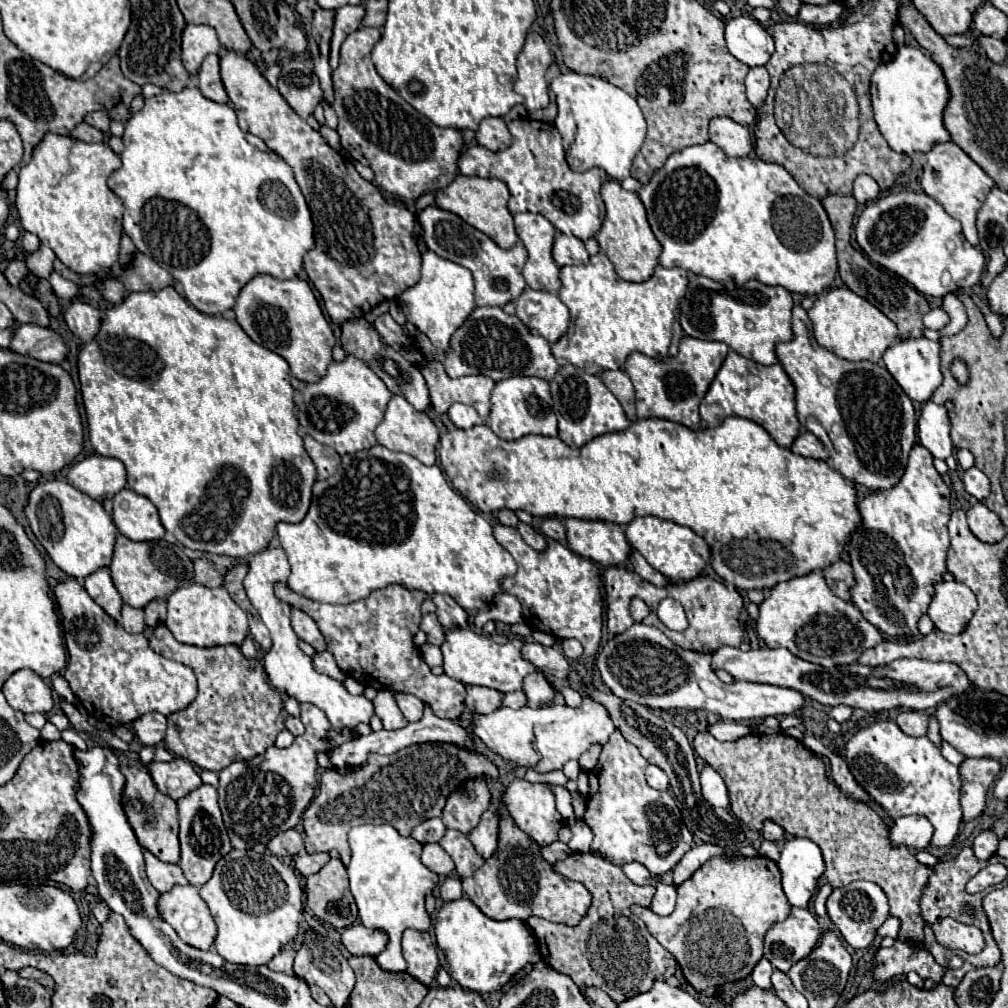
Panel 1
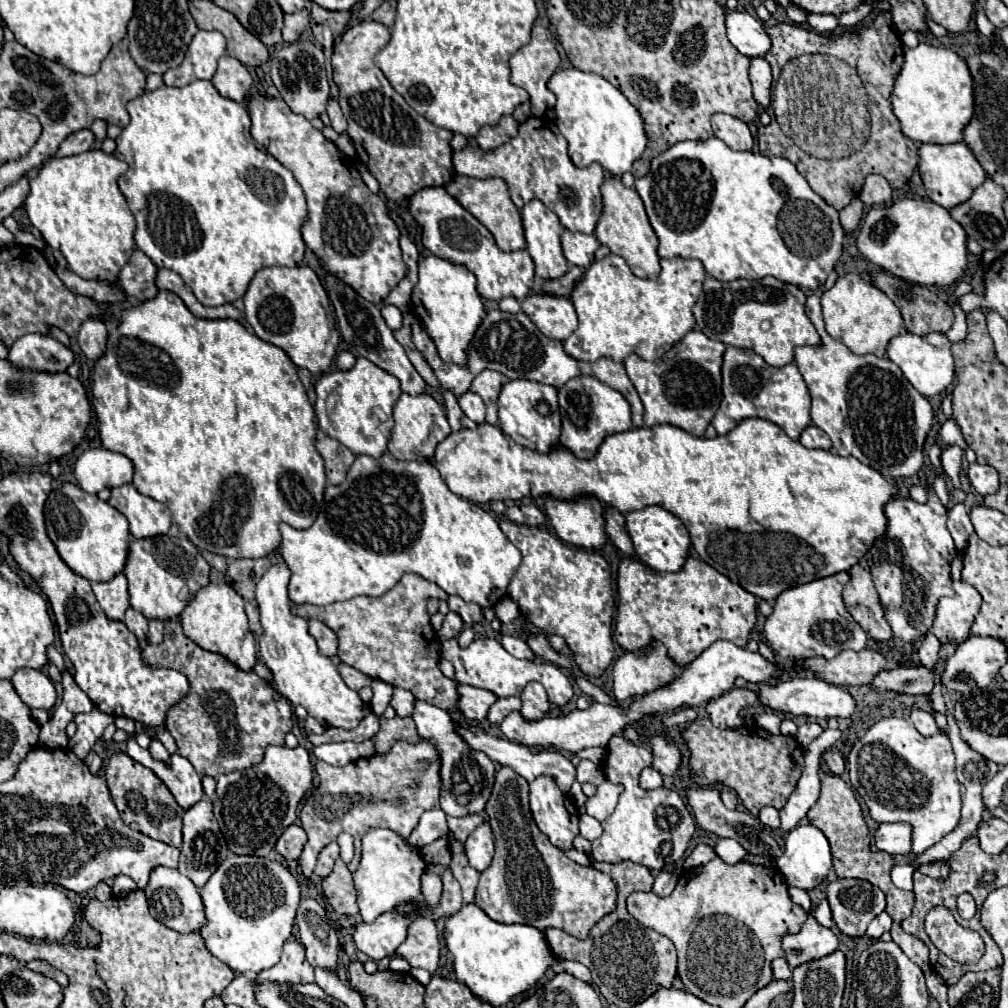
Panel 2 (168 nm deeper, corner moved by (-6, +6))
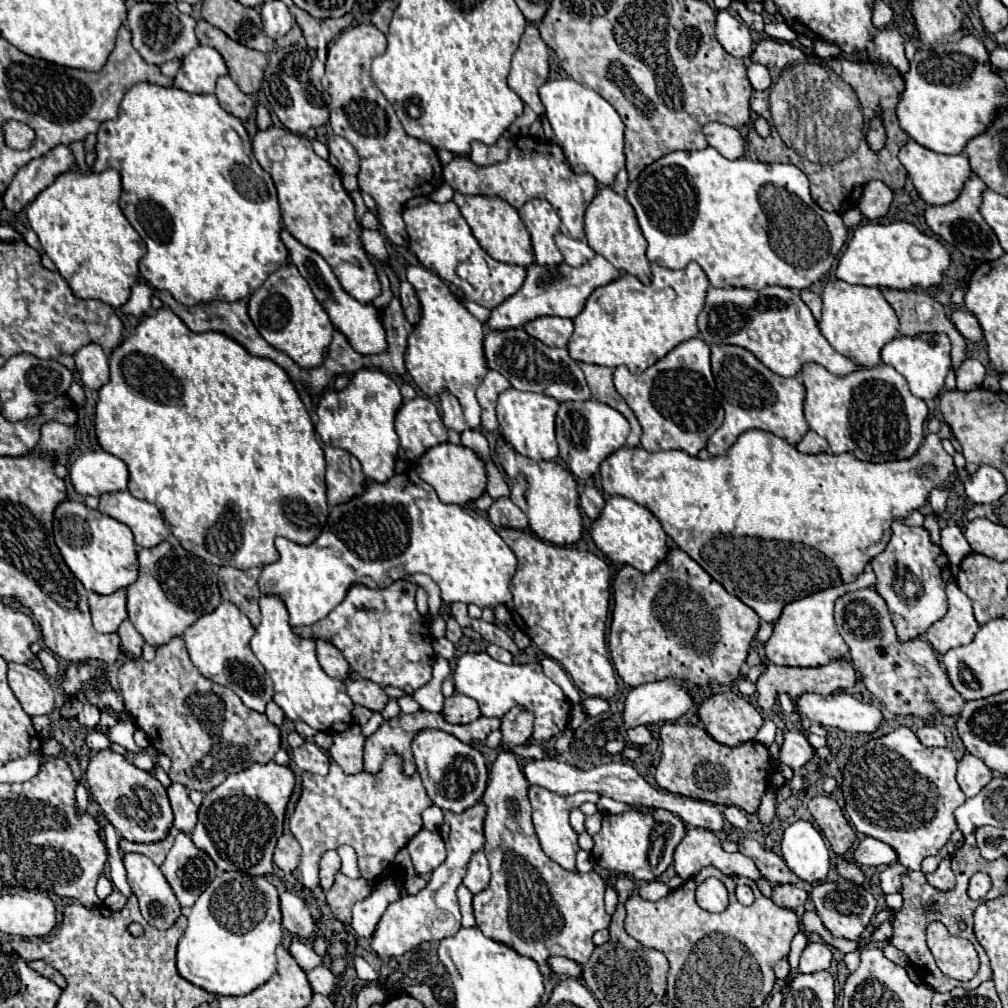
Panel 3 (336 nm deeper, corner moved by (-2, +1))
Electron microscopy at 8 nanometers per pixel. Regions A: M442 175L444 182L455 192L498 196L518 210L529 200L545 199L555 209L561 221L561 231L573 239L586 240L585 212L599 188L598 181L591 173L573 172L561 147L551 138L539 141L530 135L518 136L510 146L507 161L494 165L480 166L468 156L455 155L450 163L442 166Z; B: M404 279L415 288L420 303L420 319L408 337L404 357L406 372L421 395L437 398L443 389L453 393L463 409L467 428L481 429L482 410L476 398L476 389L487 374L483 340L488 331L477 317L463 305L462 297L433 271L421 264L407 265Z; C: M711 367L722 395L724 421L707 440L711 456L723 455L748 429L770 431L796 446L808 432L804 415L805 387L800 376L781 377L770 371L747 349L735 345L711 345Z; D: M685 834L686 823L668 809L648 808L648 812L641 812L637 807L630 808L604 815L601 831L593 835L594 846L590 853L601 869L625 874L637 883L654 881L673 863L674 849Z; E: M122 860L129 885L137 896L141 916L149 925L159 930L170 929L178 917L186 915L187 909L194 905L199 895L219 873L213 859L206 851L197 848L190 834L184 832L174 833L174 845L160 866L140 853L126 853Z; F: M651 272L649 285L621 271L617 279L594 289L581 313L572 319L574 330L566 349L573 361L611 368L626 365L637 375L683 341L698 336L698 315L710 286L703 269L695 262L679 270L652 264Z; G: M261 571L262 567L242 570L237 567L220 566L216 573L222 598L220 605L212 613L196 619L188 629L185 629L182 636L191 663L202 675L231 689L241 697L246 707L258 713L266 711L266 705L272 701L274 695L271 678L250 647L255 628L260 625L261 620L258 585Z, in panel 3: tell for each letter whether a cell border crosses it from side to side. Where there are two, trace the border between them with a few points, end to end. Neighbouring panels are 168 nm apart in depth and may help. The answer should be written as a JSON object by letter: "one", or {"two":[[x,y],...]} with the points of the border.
{"A":"one","B":"one","C":"one","D":"one","E":{"two":[[160,866],[160,871],[172,888],[180,906],[185,911]]},"F":"one","G":{"two":[[222,600],[230,600],[245,615],[254,628]]}}

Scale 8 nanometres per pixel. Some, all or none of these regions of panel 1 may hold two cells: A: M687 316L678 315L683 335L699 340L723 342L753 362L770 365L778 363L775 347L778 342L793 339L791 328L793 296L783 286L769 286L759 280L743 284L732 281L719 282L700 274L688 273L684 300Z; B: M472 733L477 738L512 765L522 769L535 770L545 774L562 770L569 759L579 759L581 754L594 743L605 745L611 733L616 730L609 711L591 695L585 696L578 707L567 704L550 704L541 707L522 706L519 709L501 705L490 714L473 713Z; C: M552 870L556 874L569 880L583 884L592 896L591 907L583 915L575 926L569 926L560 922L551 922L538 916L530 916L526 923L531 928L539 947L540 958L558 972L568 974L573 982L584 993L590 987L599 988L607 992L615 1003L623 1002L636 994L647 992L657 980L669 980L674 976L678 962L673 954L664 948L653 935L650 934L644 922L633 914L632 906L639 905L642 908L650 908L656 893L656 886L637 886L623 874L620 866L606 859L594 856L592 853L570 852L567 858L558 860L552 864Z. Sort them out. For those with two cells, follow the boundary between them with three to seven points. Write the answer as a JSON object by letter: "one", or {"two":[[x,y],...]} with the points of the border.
{"A":"one","B":"one","C":"one"}

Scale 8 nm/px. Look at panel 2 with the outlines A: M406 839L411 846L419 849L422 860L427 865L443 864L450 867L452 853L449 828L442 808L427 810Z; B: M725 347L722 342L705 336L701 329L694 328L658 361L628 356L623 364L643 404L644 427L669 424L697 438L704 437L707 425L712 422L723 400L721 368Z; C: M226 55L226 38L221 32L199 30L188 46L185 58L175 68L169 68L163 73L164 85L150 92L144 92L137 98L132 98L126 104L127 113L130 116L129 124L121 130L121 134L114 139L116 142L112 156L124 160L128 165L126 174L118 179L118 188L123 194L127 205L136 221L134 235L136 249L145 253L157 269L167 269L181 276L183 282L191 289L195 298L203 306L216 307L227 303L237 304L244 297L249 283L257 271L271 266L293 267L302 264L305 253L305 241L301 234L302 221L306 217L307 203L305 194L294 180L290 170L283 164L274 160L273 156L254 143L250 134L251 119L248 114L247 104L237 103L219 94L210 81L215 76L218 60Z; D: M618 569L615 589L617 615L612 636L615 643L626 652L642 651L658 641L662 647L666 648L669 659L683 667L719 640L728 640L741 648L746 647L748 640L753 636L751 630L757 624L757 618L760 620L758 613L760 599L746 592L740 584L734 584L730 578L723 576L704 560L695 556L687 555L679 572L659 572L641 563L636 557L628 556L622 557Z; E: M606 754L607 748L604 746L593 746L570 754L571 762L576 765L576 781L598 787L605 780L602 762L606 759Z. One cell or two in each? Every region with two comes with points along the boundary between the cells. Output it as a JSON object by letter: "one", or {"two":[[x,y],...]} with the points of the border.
{"A":{"two":[[448,838],[444,836],[438,837],[419,849]]},"B":"one","C":{"two":[[209,80],[195,79],[183,86],[164,85]]},"D":"one","E":{"two":[[575,764],[580,759],[586,758],[601,765]]}}

